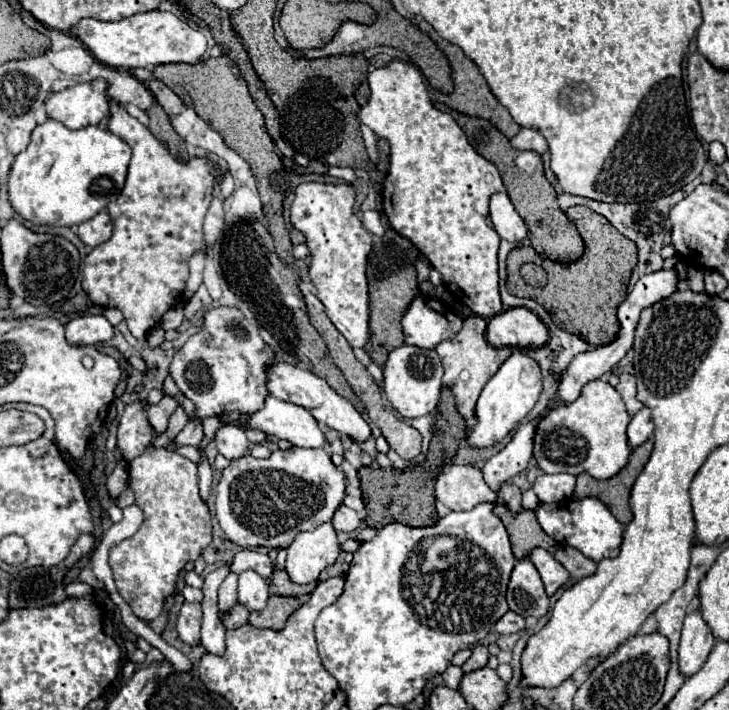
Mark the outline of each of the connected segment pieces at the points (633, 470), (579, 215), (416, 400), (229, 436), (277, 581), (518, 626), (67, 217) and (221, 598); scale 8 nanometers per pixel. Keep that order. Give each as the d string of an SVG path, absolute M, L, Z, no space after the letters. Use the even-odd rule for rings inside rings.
M646 440L642 446L634 448L630 454L628 464L616 474L616 478L608 478L608 480L594 480L590 474L580 474L576 478L576 490L574 496L582 498L582 496L594 496L600 498L610 512L616 516L616 520L620 524L630 524L632 522L632 510L630 510L630 490L634 486L634 480L638 478L638 474L644 470L650 454L654 448L654 440Z
M572 206L566 210L566 216L574 220L586 244L584 256L572 264L560 264L560 262L552 262L540 256L532 246L514 248L508 254L508 284L506 286L510 294L520 296L520 298L532 298L538 304L542 304L562 330L580 336L590 346L606 346L614 342L620 332L616 310L626 298L628 280L638 262L638 248L632 240L622 236L602 214L586 206ZM526 262L540 264L548 272L546 288L532 288L522 280L520 266Z
M400 346L390 352L388 362L384 366L384 392L390 404L404 416L404 418L418 418L426 416L436 410L440 402L442 390L442 376L444 368L436 350L424 350L418 346Z
M222 424L214 436L214 442L216 442L218 452L228 460L240 458L248 452L246 434L240 426L234 426L234 424Z
M274 570L272 578L270 578L270 594L278 594L278 596L302 596L302 594L312 594L316 586L318 586L318 582L312 582L312 584L306 584L306 586L294 584L284 570L282 570L282 572L276 572L276 570Z
M506 612L496 624L498 634L516 634L516 632L522 632L524 628L526 628L526 622L516 612Z
M48 118L44 124L36 126L32 132L32 140L26 150L22 150L10 170L8 180L8 196L14 210L32 224L48 224L48 226L74 226L90 220L100 210L120 196L128 172L130 162L130 146L100 126L86 126L78 130L66 128L62 122Z
M231 572L222 582L218 590L218 609L228 612L237 602L238 576Z

